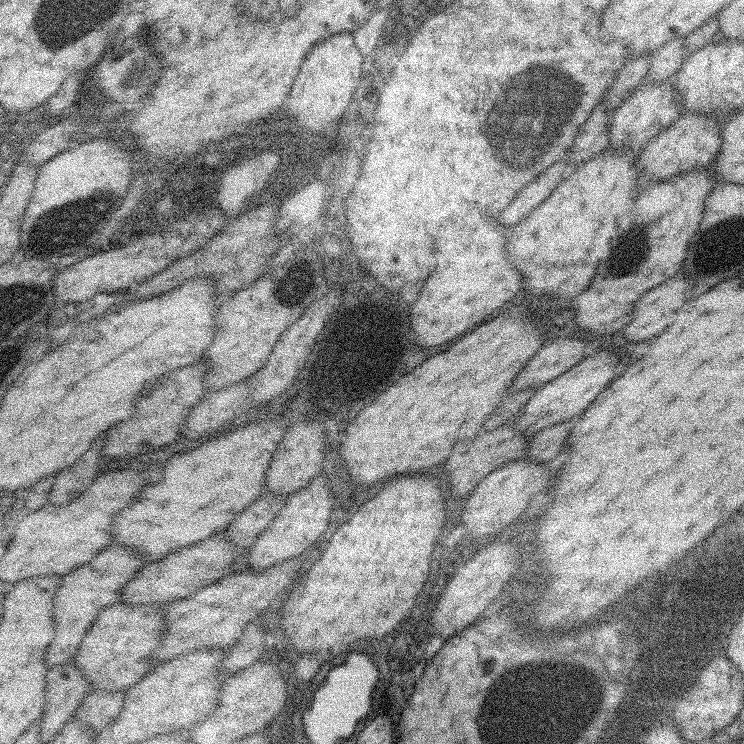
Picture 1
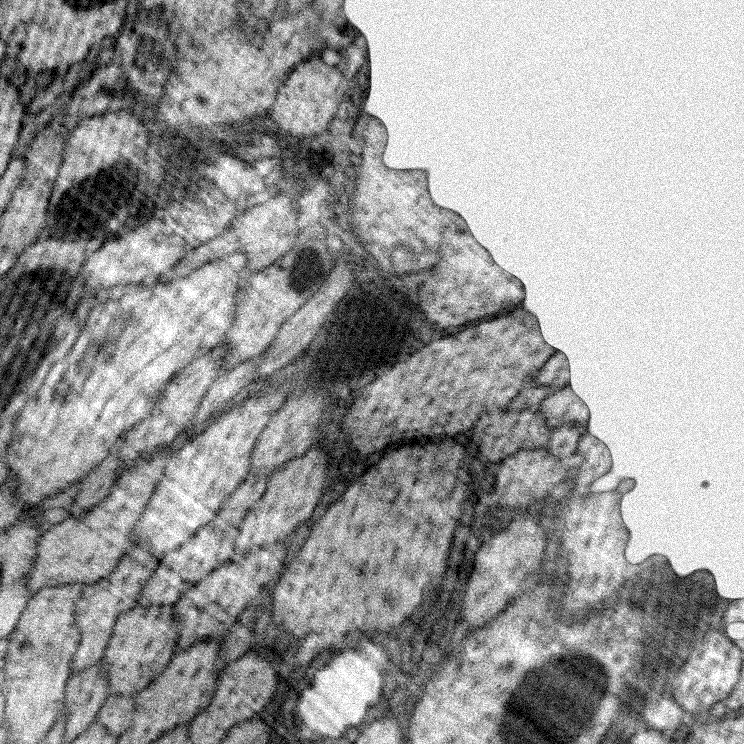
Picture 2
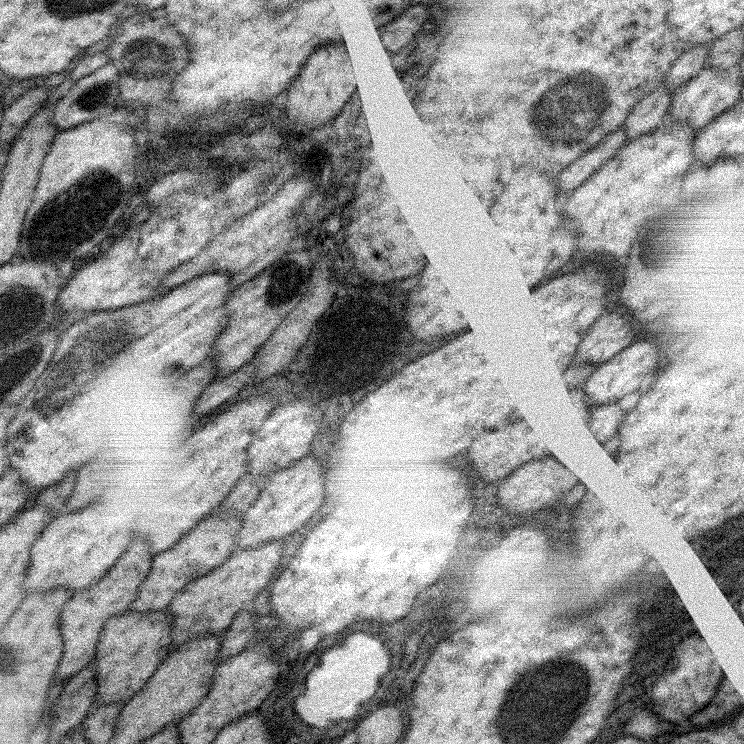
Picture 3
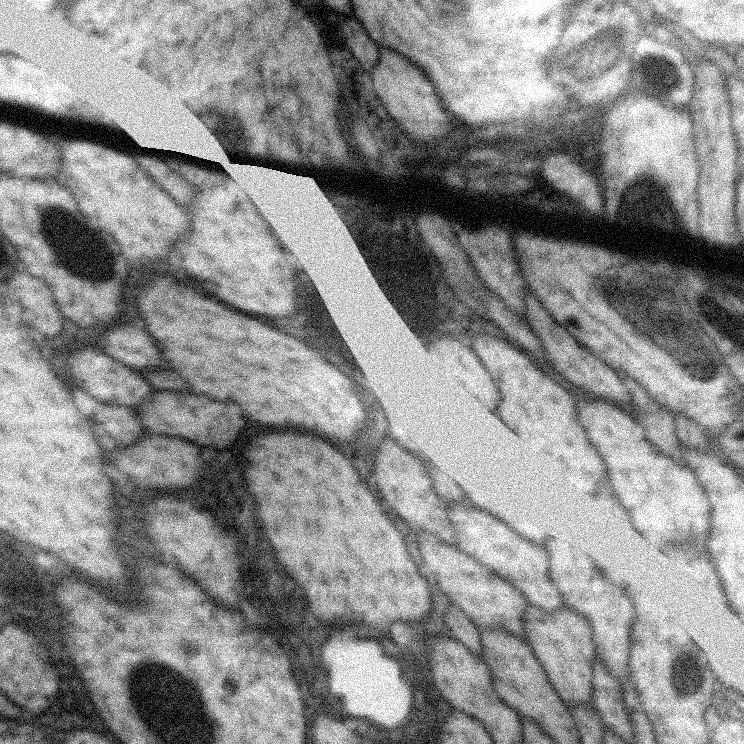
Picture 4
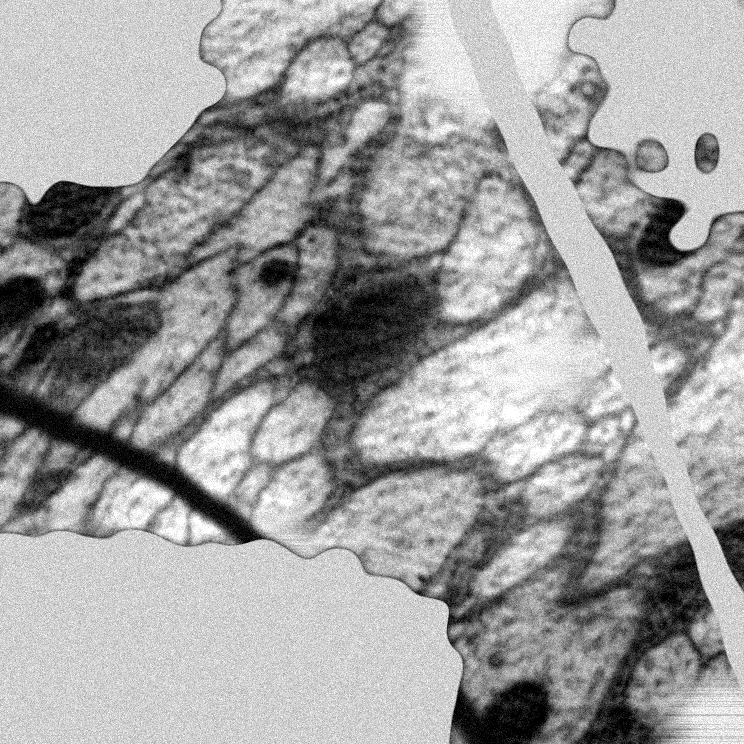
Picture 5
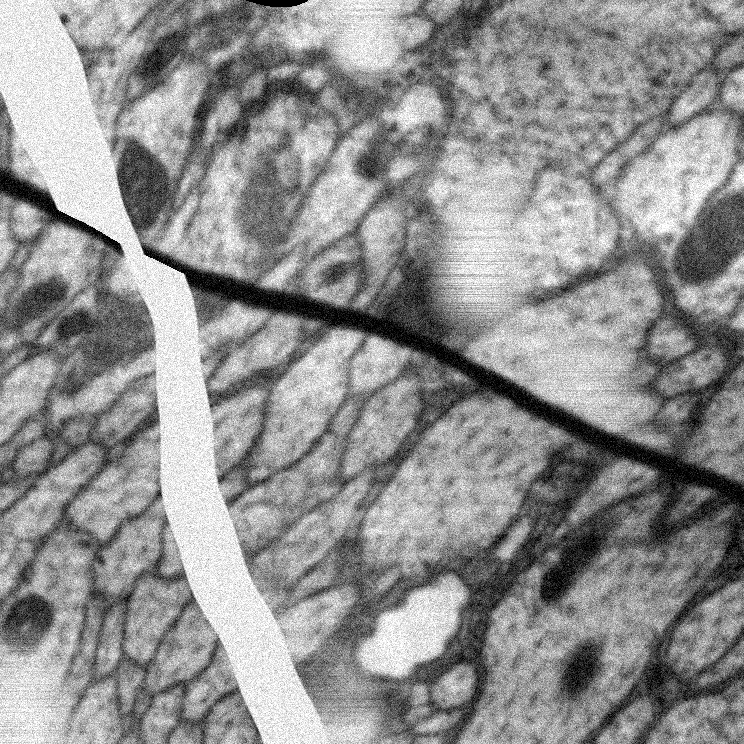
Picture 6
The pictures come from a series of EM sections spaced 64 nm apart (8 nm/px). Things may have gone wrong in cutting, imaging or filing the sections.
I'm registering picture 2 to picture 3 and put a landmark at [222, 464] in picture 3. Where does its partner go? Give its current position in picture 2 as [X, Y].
[238, 452]

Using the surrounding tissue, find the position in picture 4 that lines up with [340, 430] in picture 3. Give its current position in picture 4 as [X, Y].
[372, 416]

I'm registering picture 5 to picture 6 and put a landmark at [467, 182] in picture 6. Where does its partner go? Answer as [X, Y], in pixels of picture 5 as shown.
[416, 193]

